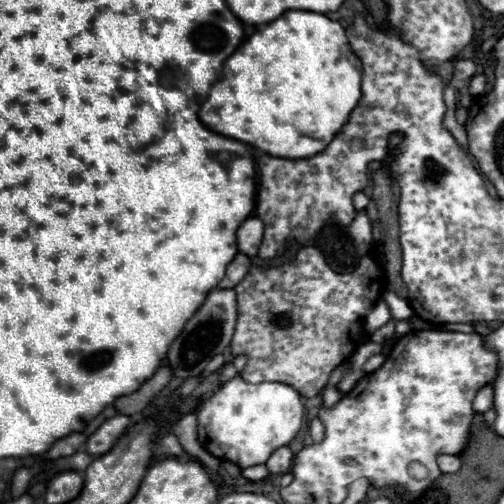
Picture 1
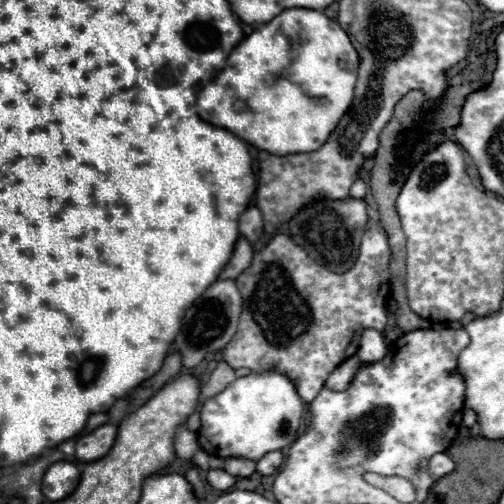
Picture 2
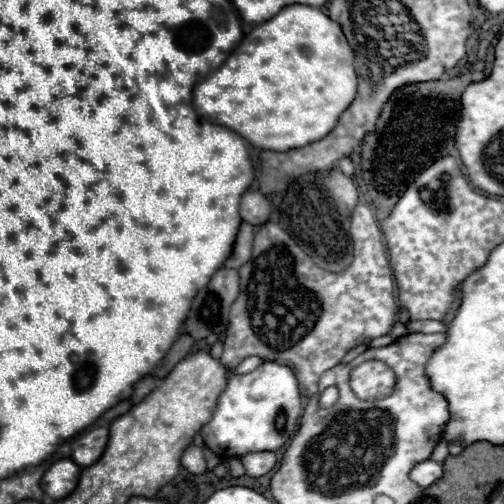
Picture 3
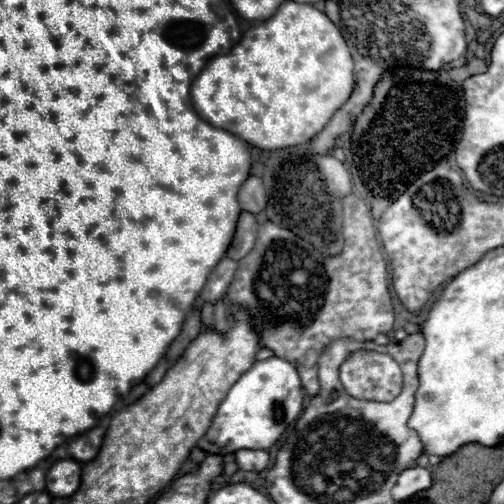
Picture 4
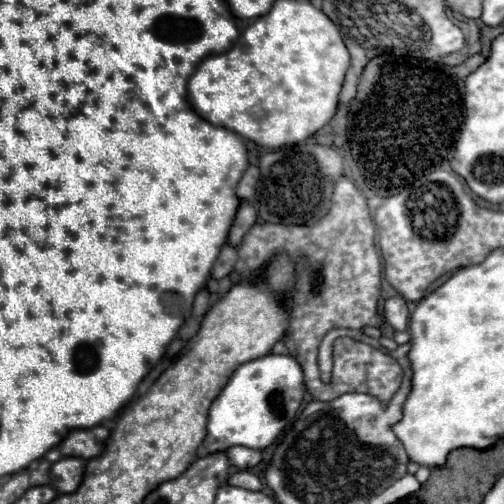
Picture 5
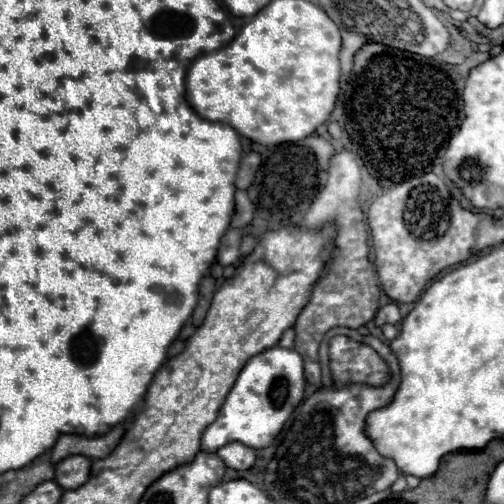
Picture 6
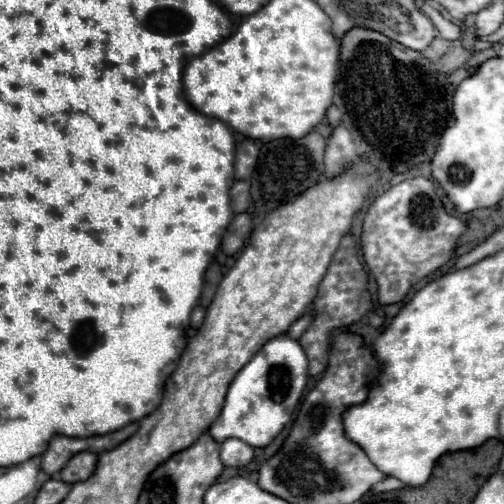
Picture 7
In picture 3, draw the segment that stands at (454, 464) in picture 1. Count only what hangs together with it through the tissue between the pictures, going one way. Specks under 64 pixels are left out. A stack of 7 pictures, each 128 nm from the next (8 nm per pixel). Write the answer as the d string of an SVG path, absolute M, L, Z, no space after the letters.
M424 460L420 464L416 464L410 472L412 482L416 482L420 488L428 488L430 484L434 484L438 478L442 476L442 464L436 464L432 460Z

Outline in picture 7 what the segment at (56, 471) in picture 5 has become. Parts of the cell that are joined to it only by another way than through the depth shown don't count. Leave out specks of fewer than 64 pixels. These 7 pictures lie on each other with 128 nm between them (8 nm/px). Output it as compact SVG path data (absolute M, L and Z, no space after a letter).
M78 452L60 472L60 478L68 484L82 482L92 476L92 472L96 470L96 462L98 462L98 456L94 452Z

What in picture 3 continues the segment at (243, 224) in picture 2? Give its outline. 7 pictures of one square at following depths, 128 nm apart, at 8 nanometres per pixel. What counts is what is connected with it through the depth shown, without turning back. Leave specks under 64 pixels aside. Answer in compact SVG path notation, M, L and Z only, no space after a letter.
M248 188L240 200L240 216L252 226L262 226L270 216L270 200L254 188Z

